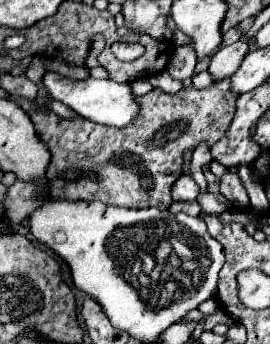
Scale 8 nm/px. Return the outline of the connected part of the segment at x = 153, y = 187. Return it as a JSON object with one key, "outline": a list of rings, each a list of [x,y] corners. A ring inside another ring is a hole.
{"outline":[[[225,77],[217,83],[213,83],[207,89],[183,89],[175,95],[169,95],[161,89],[153,89],[151,93],[139,97],[139,103],[143,105],[143,113],[137,117],[135,123],[117,129],[107,127],[99,123],[91,123],[89,119],[77,117],[77,119],[59,119],[51,109],[45,107],[45,101],[49,99],[45,89],[39,89],[39,97],[35,99],[37,111],[29,111],[33,125],[39,133],[39,137],[45,141],[51,161],[45,171],[47,177],[47,191],[51,201],[103,201],[105,205],[115,207],[127,207],[127,209],[145,209],[145,207],[159,207],[167,209],[171,203],[171,187],[183,173],[185,153],[189,149],[195,149],[201,141],[205,141],[209,147],[213,147],[221,137],[225,137],[233,117],[235,117],[235,103],[237,93],[231,91],[231,79]],[[121,155],[137,155],[141,159],[141,167],[135,171],[133,167],[121,167],[117,165],[117,159]]]}

